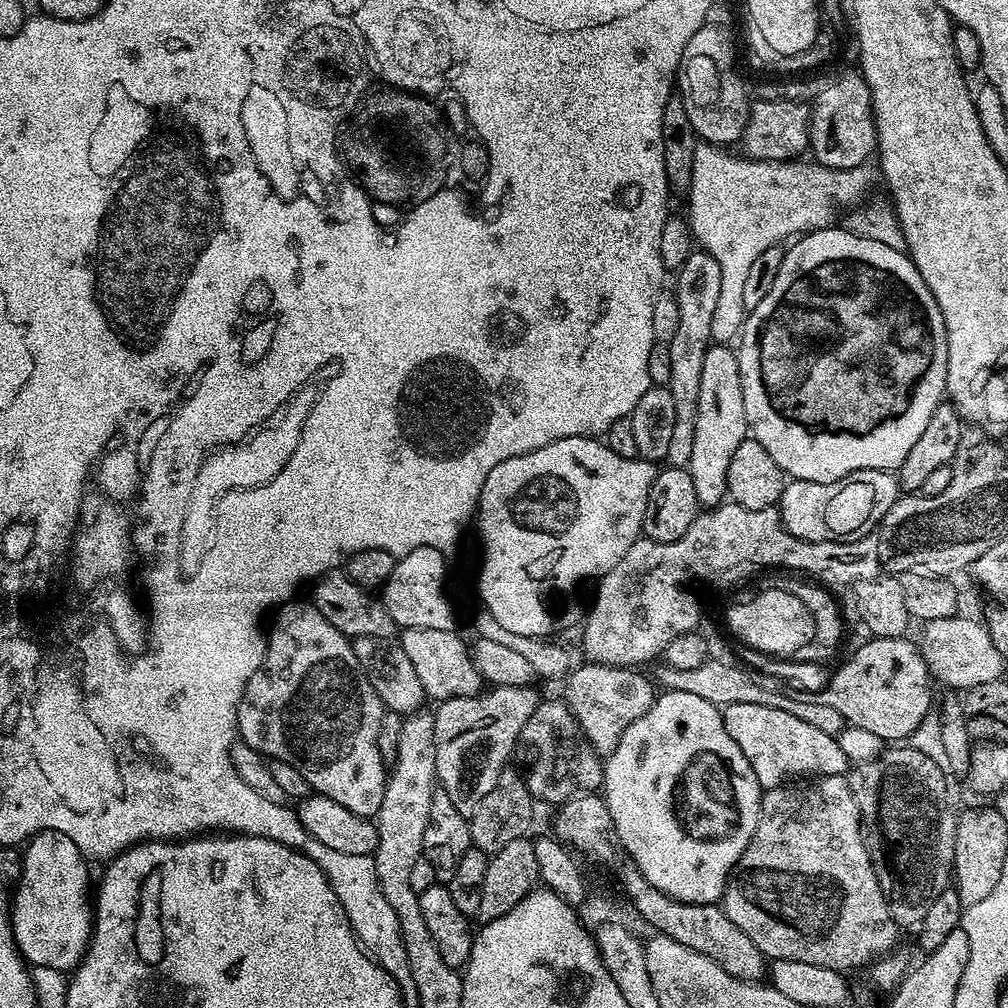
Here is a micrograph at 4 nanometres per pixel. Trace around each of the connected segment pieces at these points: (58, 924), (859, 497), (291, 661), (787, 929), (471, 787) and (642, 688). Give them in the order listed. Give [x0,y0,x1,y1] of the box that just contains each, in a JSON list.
[[10,832,94,973],[778,468,897,542],[236,599,386,817],[722,776,898,973],[434,686,542,817],[562,662,657,753]]

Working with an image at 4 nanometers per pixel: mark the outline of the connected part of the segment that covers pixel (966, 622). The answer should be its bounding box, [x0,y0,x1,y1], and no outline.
[918,614,1006,690]

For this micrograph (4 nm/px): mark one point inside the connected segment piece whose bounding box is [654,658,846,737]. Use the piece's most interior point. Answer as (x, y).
(721, 684)

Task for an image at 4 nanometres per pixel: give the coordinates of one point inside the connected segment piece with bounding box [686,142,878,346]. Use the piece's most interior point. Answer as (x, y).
(738, 208)

